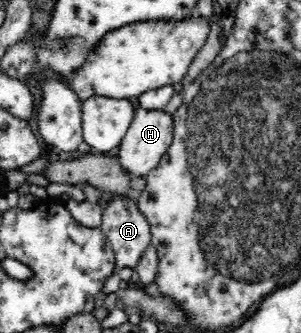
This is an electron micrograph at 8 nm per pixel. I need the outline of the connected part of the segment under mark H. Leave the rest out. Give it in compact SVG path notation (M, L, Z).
M141 107L137 109L115 153L123 170L129 174L134 172L136 175L141 176L153 170L159 164L169 146L171 146L174 128L175 123L173 123L172 113L163 111L163 109L145 110Z

